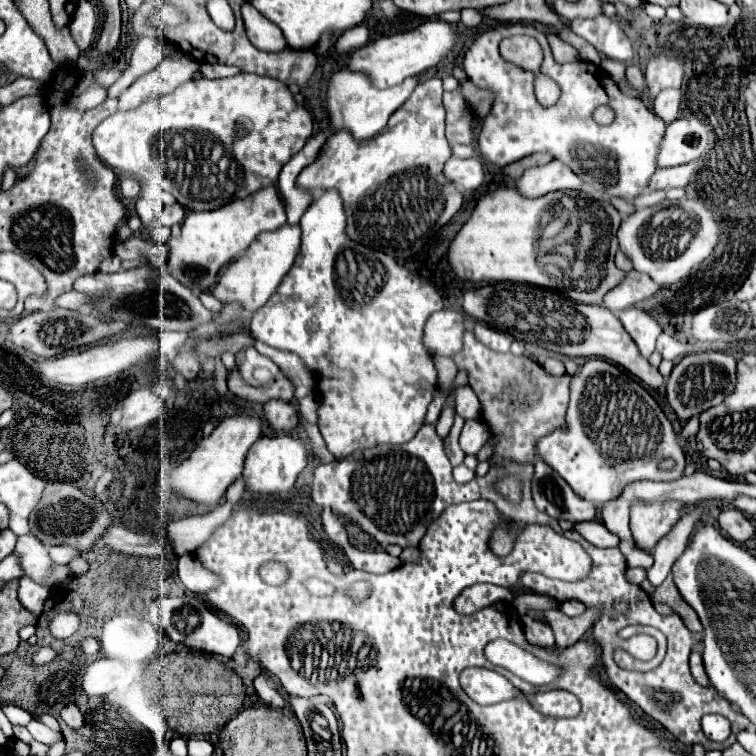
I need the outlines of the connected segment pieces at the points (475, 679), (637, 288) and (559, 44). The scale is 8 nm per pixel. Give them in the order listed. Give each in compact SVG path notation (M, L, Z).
M466 668L460 674L464 692L478 704L494 704L518 696L518 690L508 680L494 680L494 670Z
M630 270L626 274L626 280L622 280L622 284L618 284L618 288L614 288L610 294L606 294L604 306L608 310L622 310L622 308L634 306L634 304L638 304L638 302L654 296L660 288L662 286L656 284L644 272Z
M548 34L548 42L550 42L550 48L552 48L554 60L558 60L558 62L578 62L578 60L582 60L578 50L574 46L566 44L564 40L560 40L556 34Z

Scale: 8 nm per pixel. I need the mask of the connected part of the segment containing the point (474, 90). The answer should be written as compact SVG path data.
M468 78L462 82L462 90L464 98L468 98L468 104L474 108L478 120L482 120L488 112L490 112L490 106L494 102L494 94L490 90L482 90L478 86L474 86Z

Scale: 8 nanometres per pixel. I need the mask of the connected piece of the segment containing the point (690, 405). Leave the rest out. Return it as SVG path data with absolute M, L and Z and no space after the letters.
M698 352L684 356L668 376L668 402L678 418L692 418L724 402L736 386L736 358L726 352Z

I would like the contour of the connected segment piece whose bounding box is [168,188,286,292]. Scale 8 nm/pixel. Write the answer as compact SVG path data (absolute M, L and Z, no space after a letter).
M266 188L254 196L254 200L234 200L224 208L210 212L188 212L182 222L182 232L168 240L168 270L186 288L210 292L218 284L220 270L230 262L246 254L250 242L264 230L280 228L286 222L282 200L276 188Z

